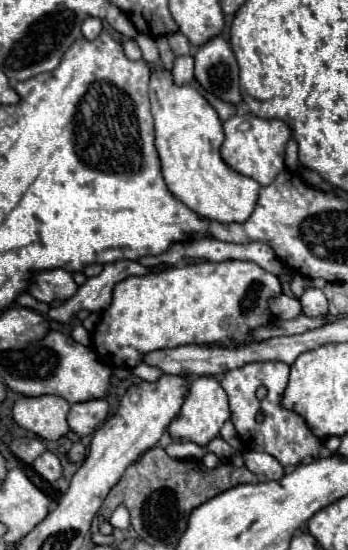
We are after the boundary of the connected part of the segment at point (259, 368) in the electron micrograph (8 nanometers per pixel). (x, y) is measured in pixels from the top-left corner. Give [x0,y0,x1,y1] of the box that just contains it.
[221,362,323,468]

